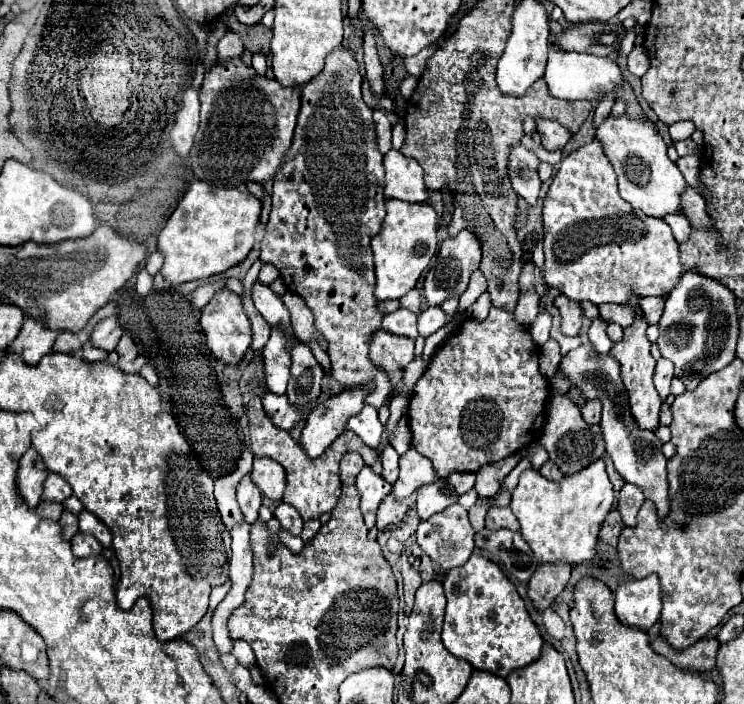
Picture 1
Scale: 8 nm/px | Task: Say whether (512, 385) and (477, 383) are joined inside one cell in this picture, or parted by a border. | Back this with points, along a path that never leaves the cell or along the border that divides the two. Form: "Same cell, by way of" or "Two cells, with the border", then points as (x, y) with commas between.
Same cell, by way of (507, 381)

